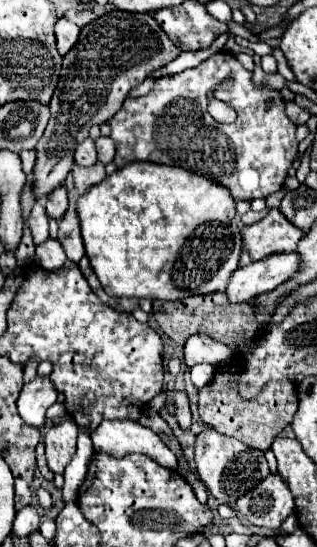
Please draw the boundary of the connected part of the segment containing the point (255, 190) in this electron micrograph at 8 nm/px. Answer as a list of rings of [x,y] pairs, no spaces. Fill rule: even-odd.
[[[218,52],[194,68],[158,78],[152,92],[140,98],[128,98],[114,120],[110,120],[110,136],[118,148],[114,156],[116,166],[122,168],[130,162],[180,166],[222,184],[236,202],[250,202],[278,192],[298,152],[296,124],[286,116],[286,102],[280,92],[254,84],[252,76],[234,54]],[[226,76],[236,78],[230,90],[218,88]],[[210,96],[236,110],[238,118],[234,124],[220,124],[208,114]],[[266,100],[272,100],[274,106],[266,108]]]

